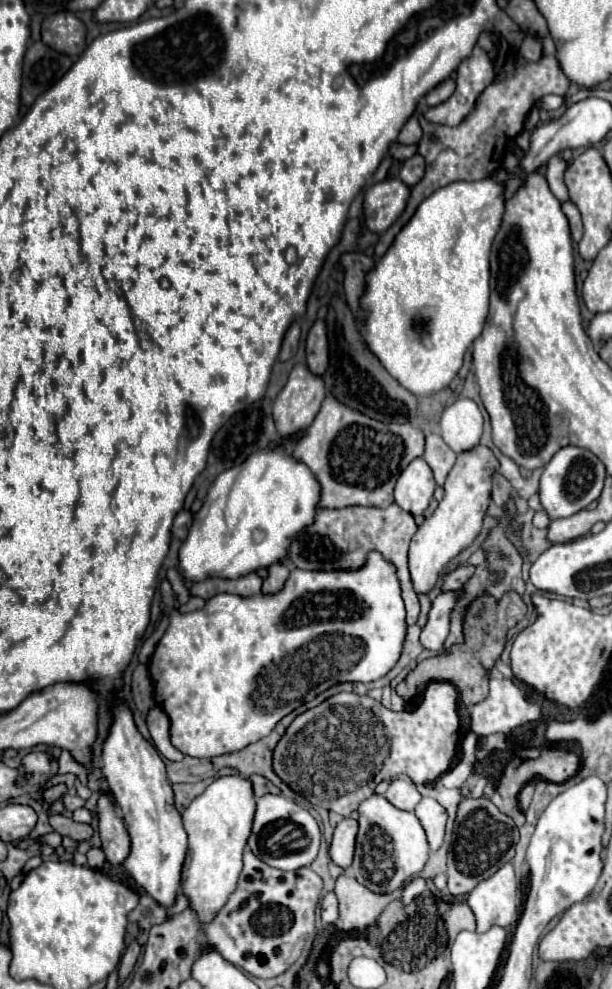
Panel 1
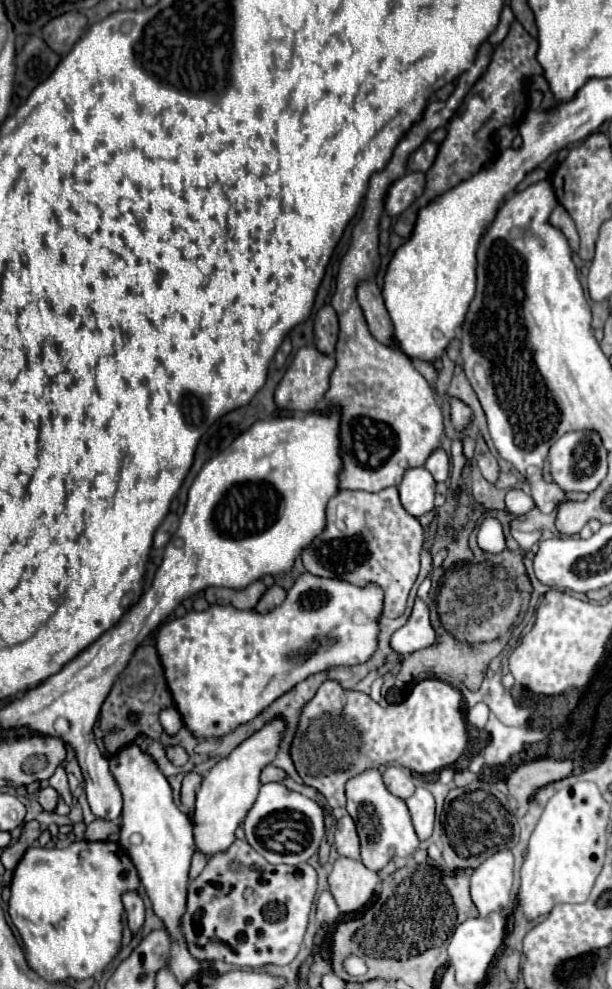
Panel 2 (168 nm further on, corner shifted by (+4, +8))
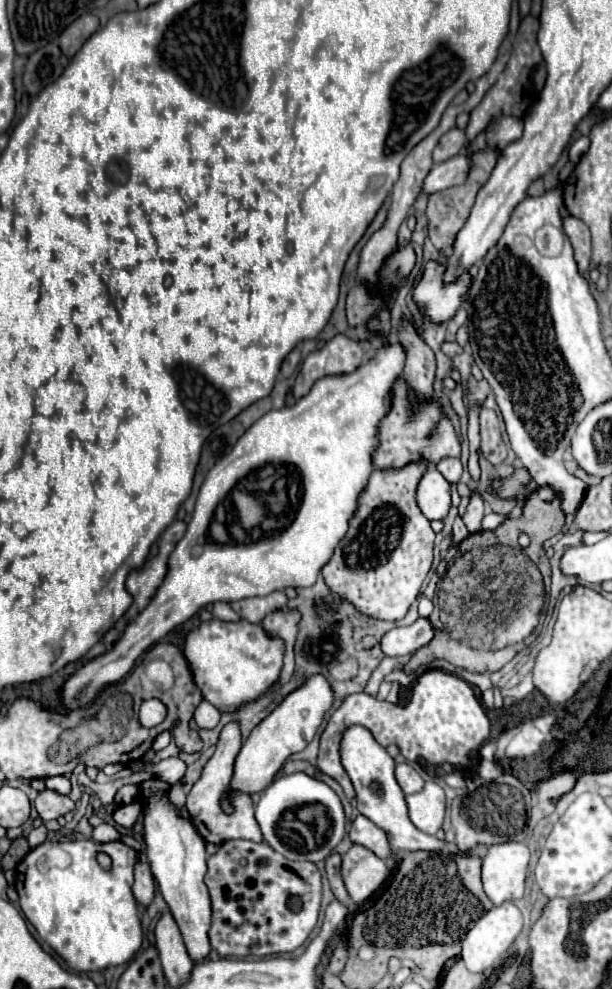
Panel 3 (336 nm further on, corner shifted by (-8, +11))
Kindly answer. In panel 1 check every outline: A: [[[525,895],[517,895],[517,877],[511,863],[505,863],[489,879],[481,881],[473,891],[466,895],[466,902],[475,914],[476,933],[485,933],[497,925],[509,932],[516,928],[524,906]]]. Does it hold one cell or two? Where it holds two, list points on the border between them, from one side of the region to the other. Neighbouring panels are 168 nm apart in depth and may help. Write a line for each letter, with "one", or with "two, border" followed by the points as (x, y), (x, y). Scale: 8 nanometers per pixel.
A: one

